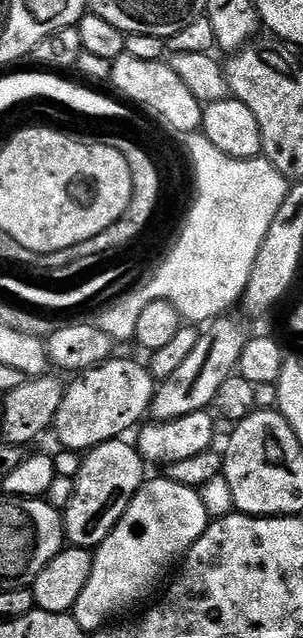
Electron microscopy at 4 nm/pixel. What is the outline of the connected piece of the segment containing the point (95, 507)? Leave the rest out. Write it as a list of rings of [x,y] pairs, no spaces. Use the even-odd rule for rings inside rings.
[[[122,438],[104,441],[82,458],[72,499],[63,511],[66,540],[74,548],[95,549],[101,545],[145,483],[146,462],[136,446],[127,442],[128,440]]]

